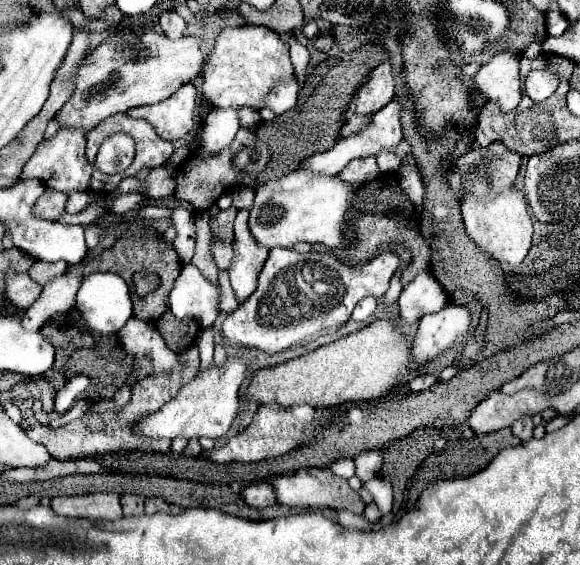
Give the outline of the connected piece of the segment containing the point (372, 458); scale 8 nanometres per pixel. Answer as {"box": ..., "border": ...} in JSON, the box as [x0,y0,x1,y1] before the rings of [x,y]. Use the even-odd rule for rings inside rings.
{"box":[354,450,382,482],"border":[[[366,450],[366,452],[360,452],[356,458],[354,458],[354,464],[356,464],[356,476],[366,482],[370,478],[376,478],[380,468],[382,468],[382,454],[378,450]]]}

